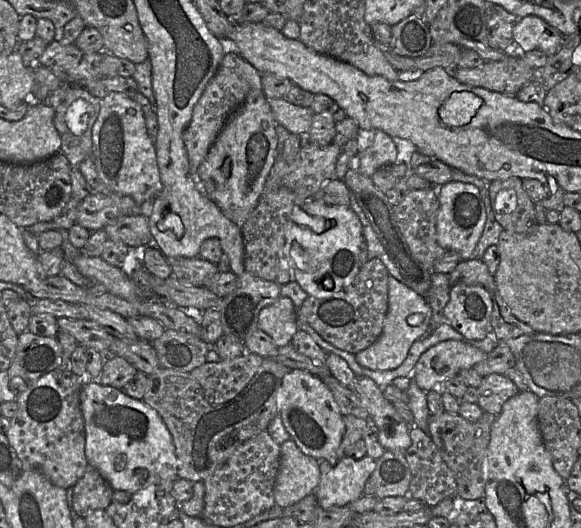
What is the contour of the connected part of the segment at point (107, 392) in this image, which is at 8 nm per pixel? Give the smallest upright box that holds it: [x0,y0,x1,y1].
[80,381,177,507]

